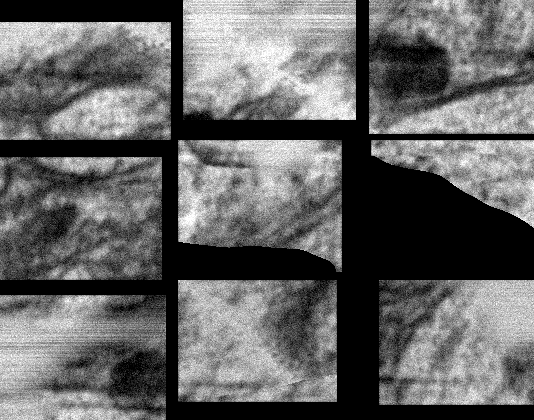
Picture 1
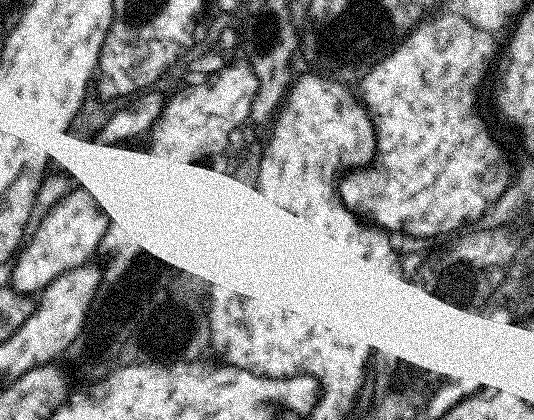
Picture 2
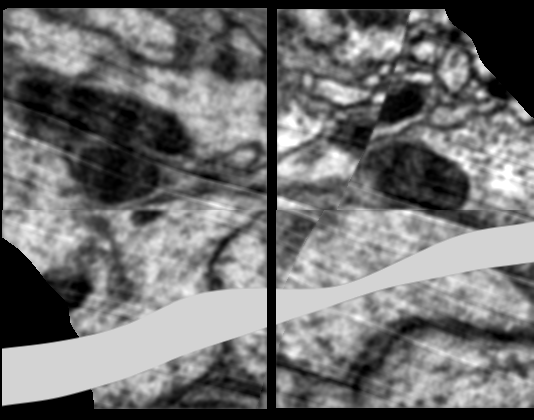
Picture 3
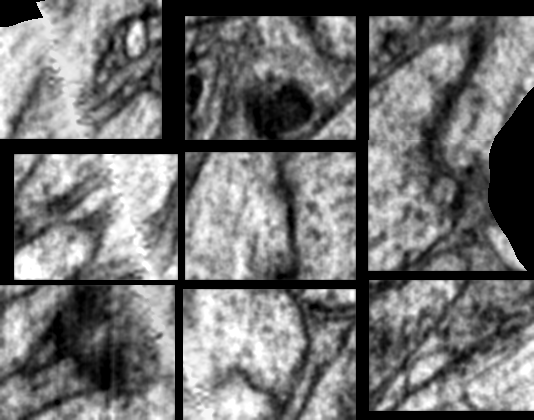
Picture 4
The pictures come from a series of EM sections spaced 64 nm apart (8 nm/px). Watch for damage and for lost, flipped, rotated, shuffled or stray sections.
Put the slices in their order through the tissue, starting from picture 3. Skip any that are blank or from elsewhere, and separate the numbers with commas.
3, 2, 1, 4

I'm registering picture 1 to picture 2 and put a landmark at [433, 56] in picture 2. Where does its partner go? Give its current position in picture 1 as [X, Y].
[467, 125]

